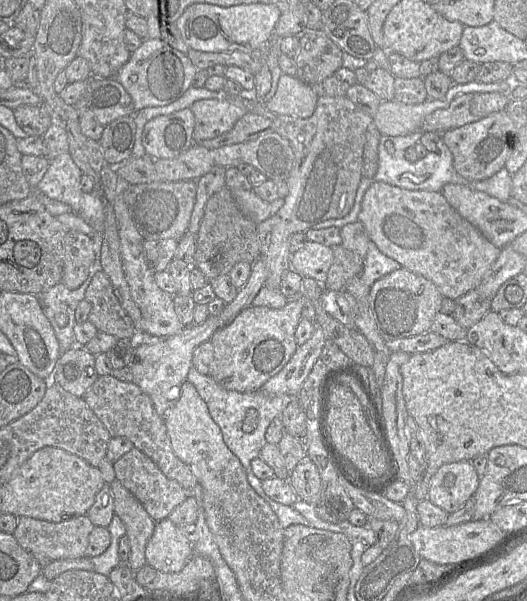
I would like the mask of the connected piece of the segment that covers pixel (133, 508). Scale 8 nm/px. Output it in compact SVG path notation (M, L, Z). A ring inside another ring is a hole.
M120 481L111 484L114 514L118 515L126 527L130 540L128 566L136 573L146 563L146 546L154 532L156 521L145 510L141 502Z

